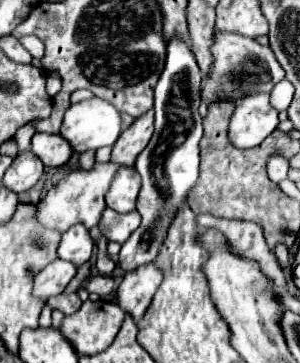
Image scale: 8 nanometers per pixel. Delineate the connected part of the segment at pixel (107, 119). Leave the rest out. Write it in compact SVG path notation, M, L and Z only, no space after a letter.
M98 97L72 103L60 127L60 135L78 153L114 145L120 133L122 133L120 111L112 103Z

